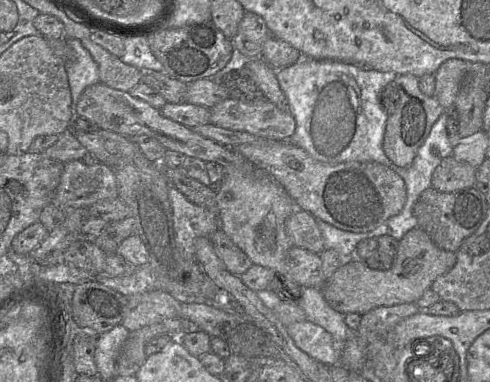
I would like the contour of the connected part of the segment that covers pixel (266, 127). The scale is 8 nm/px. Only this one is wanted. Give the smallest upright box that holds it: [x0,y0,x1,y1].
[209,98,296,141]

